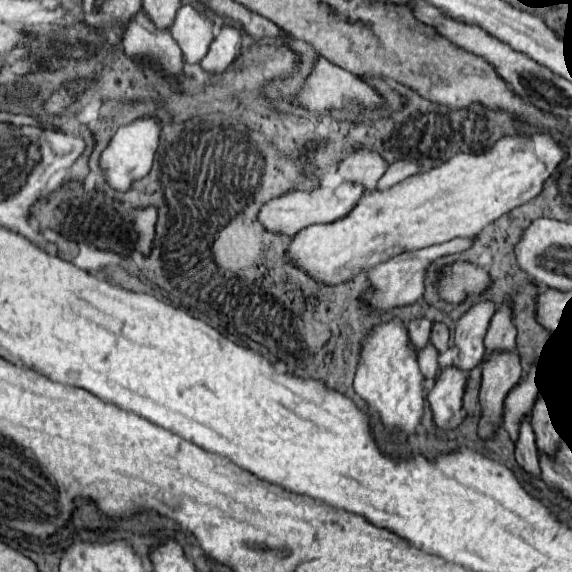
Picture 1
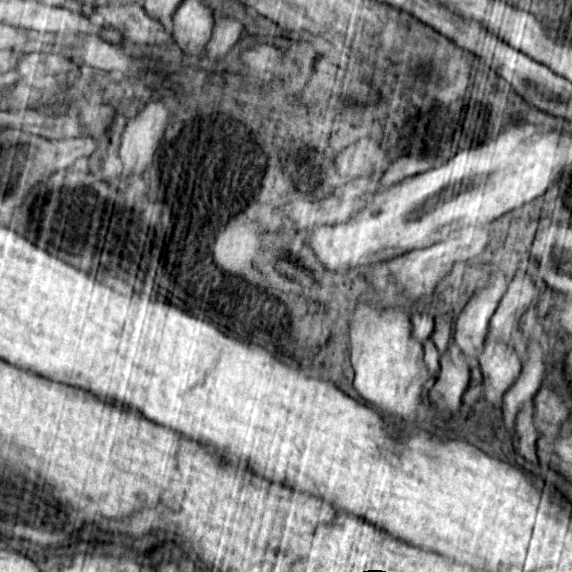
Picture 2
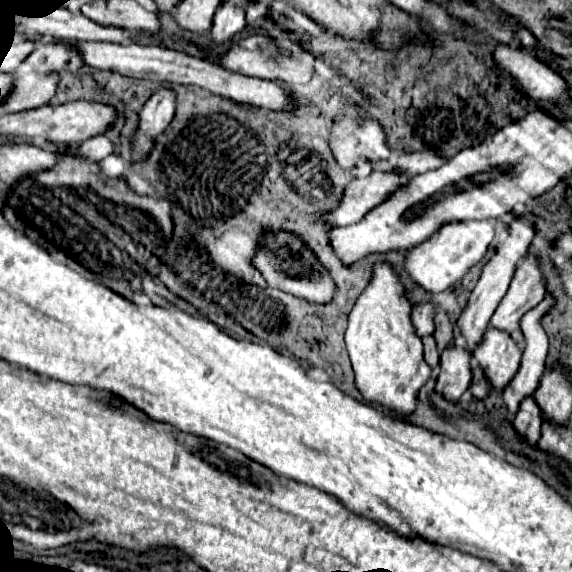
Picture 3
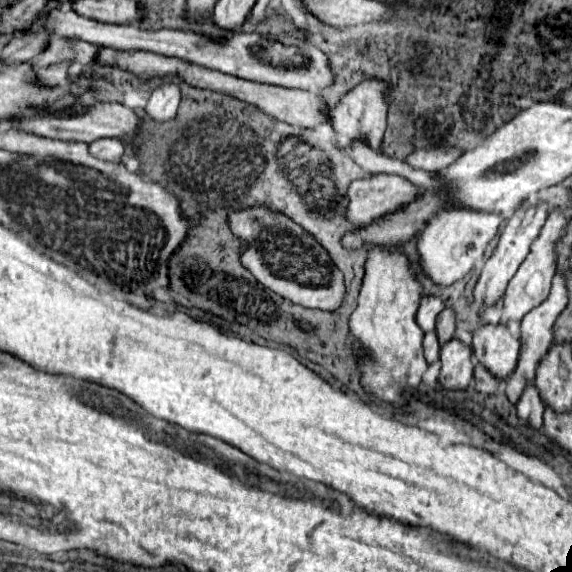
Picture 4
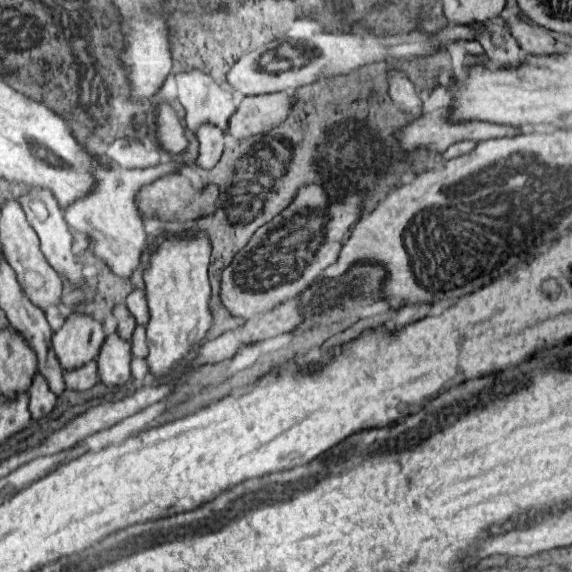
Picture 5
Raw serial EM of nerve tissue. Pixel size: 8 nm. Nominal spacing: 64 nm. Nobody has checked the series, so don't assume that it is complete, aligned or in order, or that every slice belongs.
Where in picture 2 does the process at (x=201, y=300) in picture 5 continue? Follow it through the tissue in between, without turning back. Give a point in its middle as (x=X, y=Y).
(x=389, y=372)

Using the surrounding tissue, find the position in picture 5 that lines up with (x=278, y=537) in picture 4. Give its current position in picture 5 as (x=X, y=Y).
(x=293, y=537)

